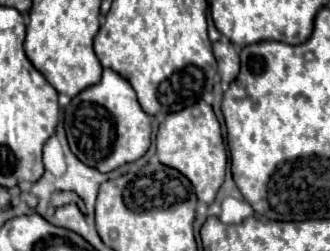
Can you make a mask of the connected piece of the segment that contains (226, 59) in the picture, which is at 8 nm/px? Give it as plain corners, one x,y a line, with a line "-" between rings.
220,38
218,42
214,42
214,56
216,56
218,72
220,72
222,80
228,84
234,82
240,72
240,58
238,58
236,46
230,40

